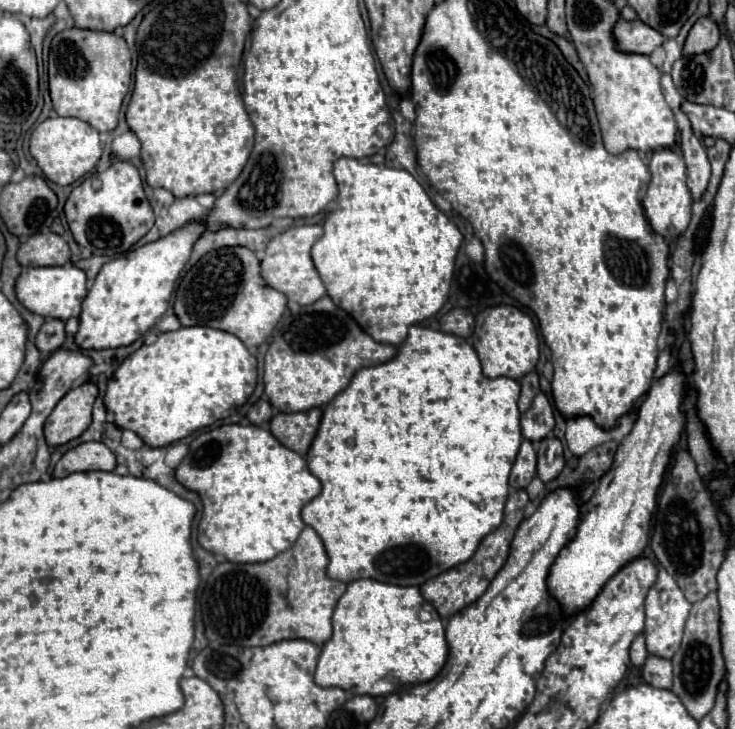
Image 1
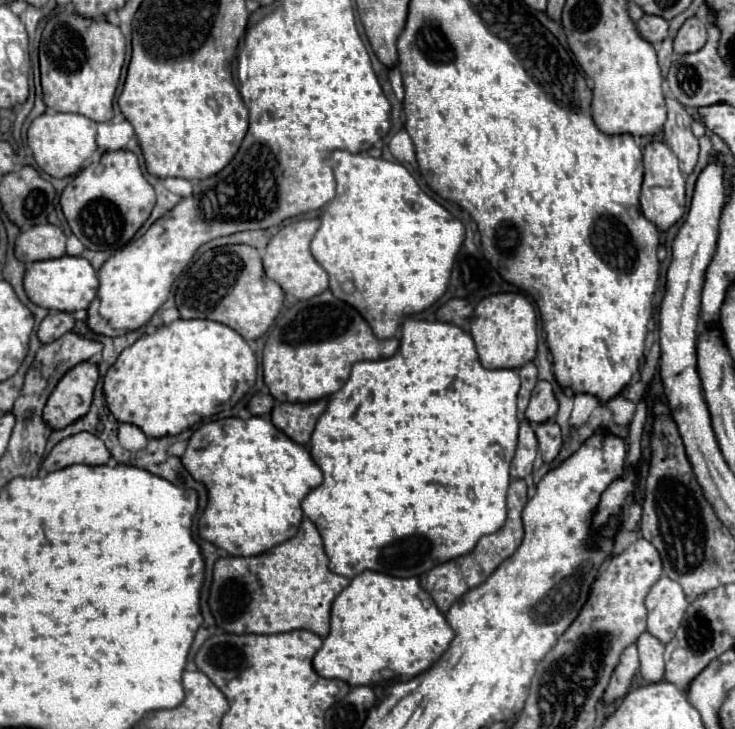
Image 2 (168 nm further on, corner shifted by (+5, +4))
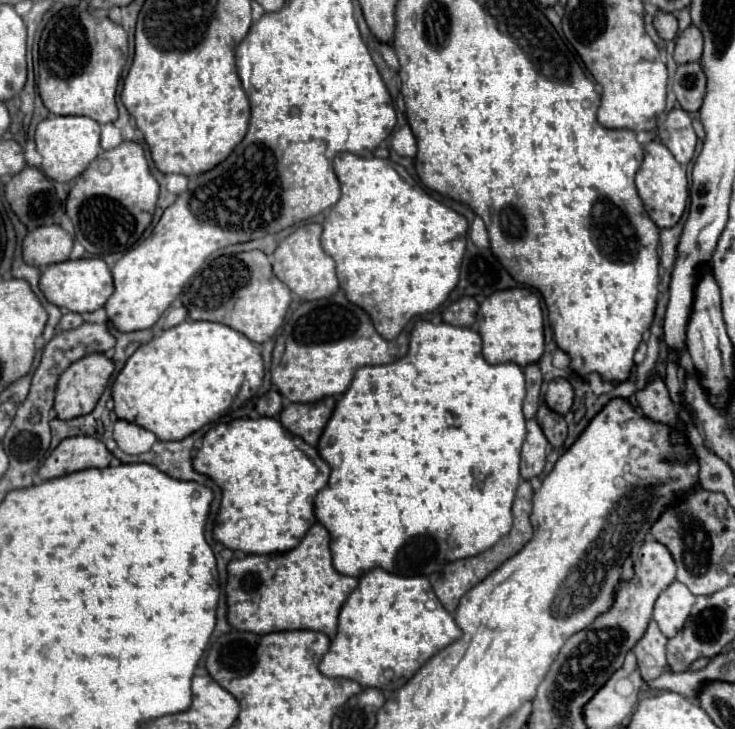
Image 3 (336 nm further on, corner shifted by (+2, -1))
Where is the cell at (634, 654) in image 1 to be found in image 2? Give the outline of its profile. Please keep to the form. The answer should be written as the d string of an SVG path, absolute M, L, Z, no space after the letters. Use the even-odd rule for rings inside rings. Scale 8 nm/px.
M629 645L623 655L621 655L621 661L619 665L615 667L613 671L613 677L609 681L609 687L603 695L605 701L613 701L613 699L619 699L623 695L627 695L629 691L629 685L631 685L631 679L635 675L635 671L639 669L639 659L637 659L637 645Z

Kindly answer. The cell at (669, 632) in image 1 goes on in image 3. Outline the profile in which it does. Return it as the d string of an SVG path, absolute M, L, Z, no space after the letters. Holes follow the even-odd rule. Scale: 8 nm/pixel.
M672 582L658 596L654 606L654 620L666 638L672 638L684 626L694 602L696 596L682 582Z

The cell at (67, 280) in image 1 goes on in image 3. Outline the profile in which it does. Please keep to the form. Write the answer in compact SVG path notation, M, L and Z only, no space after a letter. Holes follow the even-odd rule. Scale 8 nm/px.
M78 258L78 260L66 260L60 264L50 264L44 268L40 278L40 290L46 294L46 298L70 312L94 312L106 304L110 294L114 292L114 282L108 264L102 258Z

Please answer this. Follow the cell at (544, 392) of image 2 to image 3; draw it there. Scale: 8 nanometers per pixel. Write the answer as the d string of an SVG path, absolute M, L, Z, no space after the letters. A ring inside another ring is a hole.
M556 378L556 380L552 380L548 384L544 400L558 414L566 414L570 410L570 406L572 406L572 400L574 400L574 388L572 388L572 384L568 380Z

